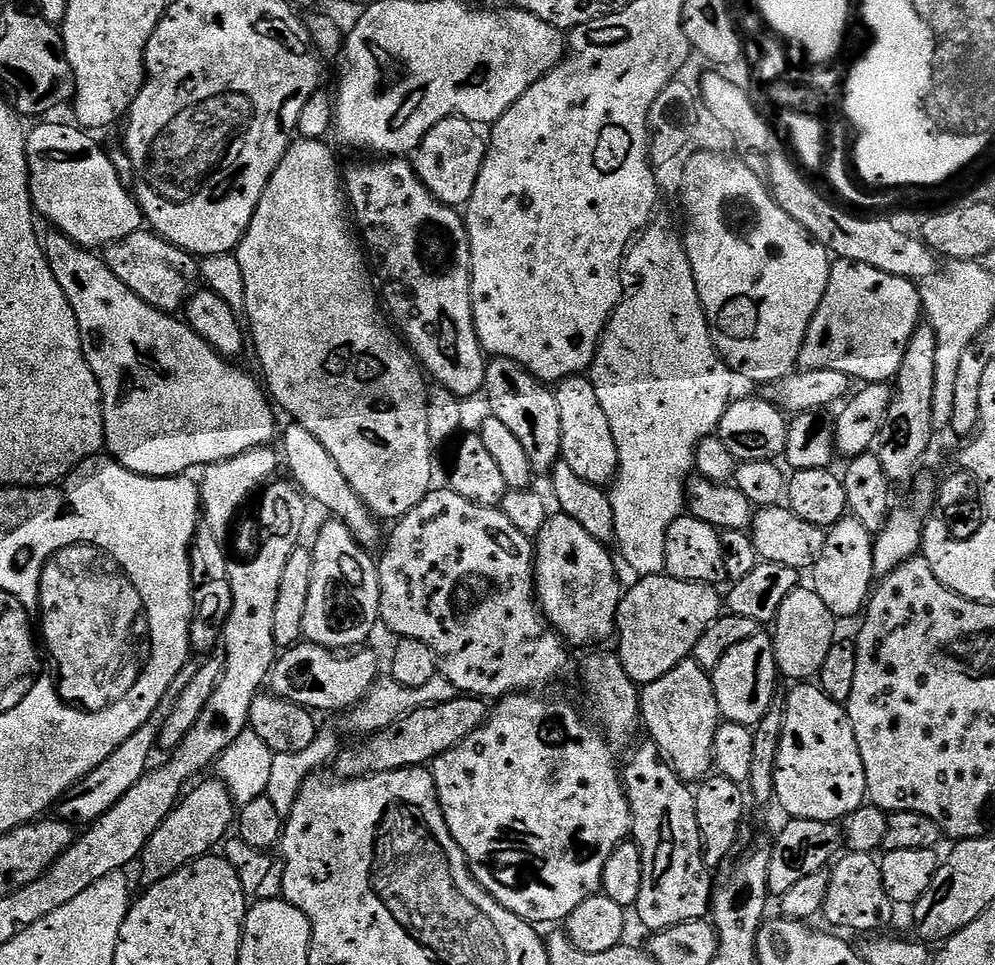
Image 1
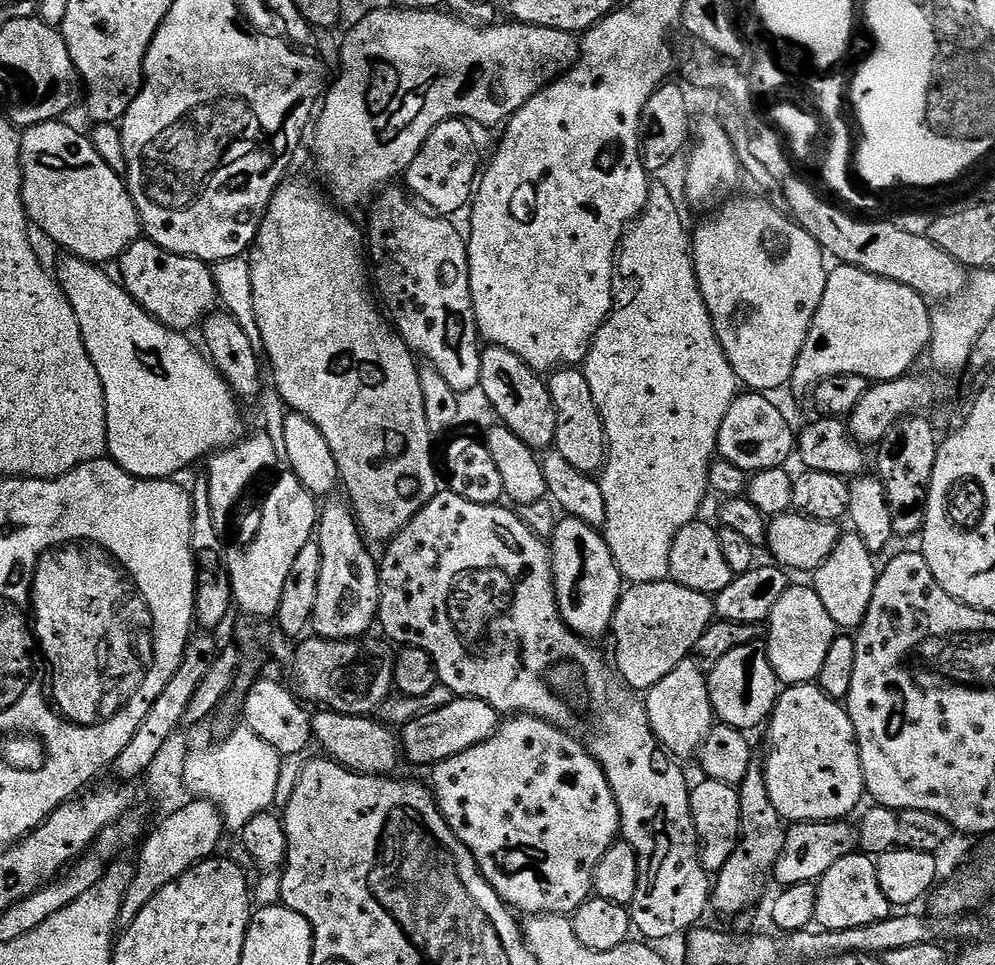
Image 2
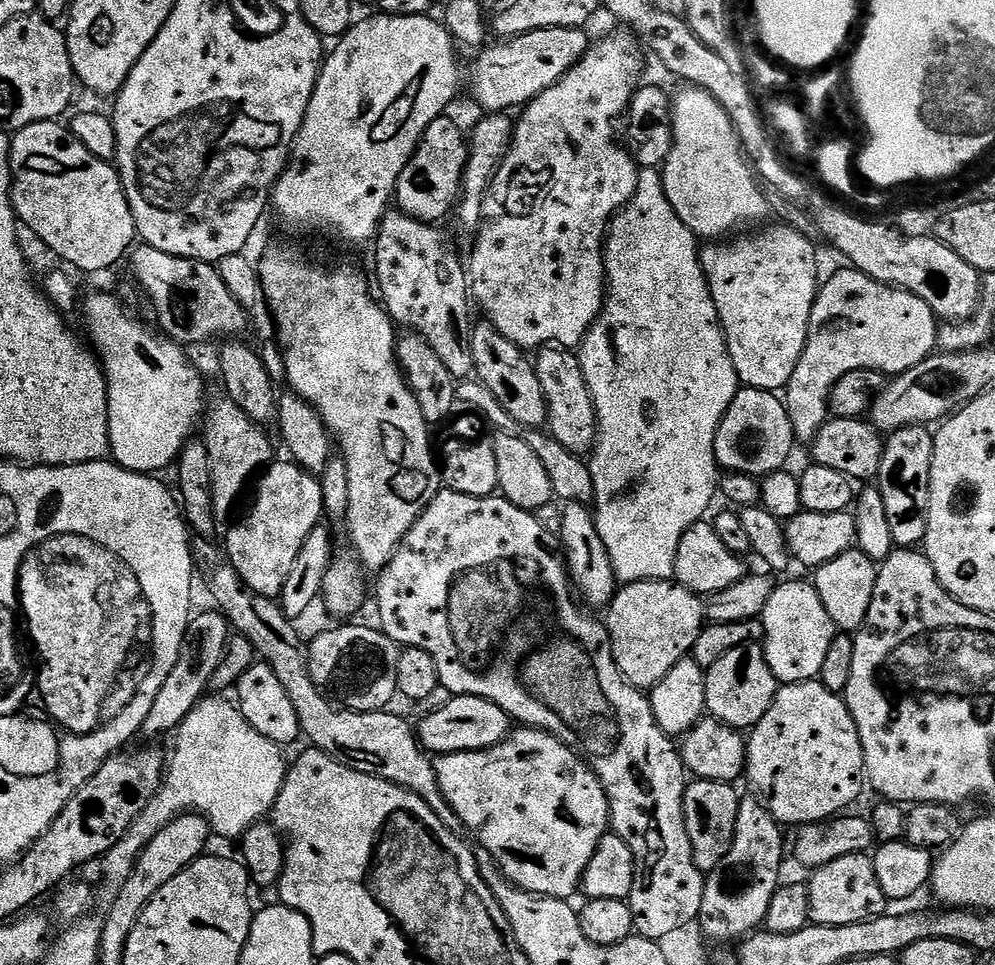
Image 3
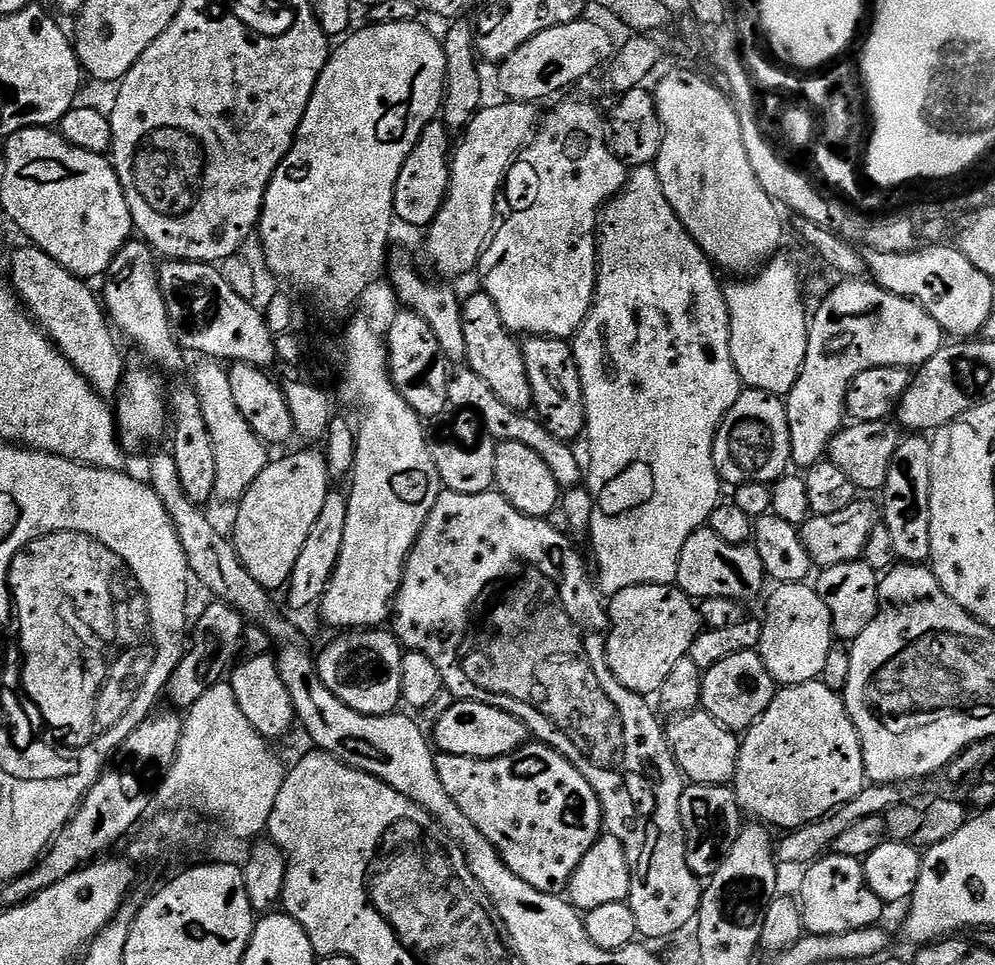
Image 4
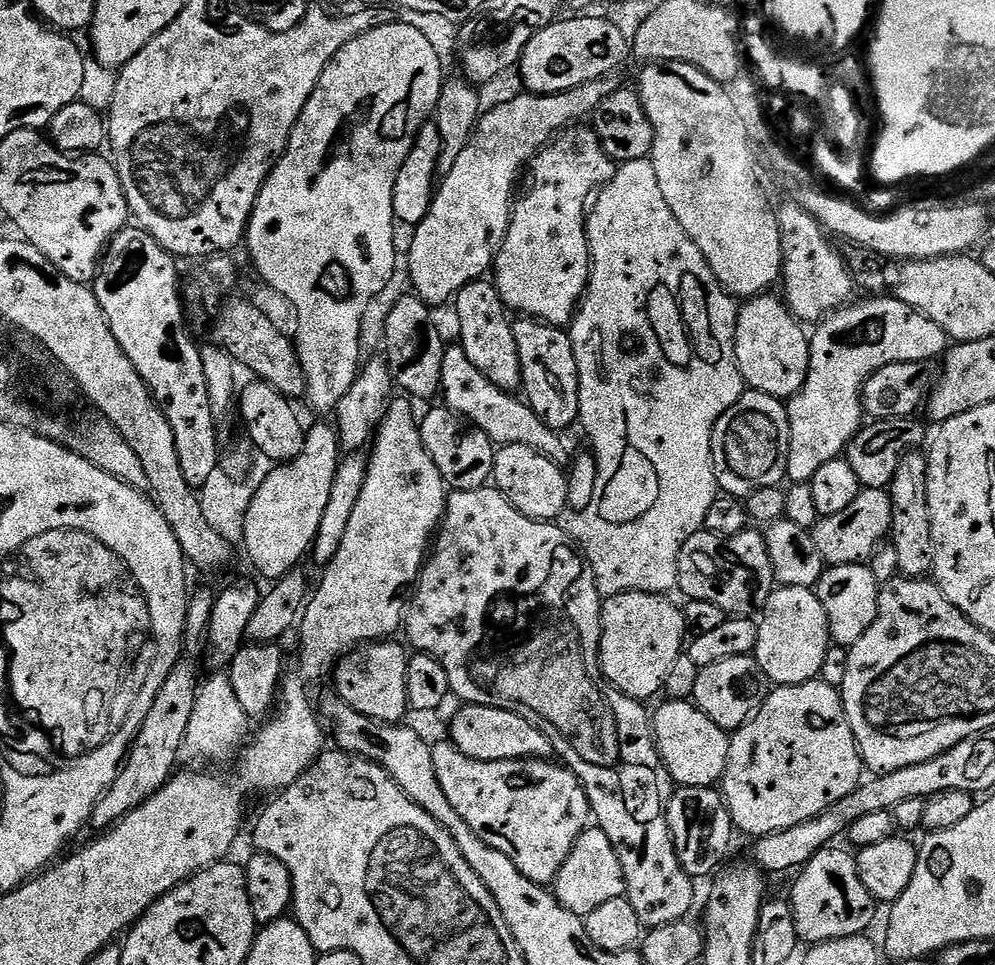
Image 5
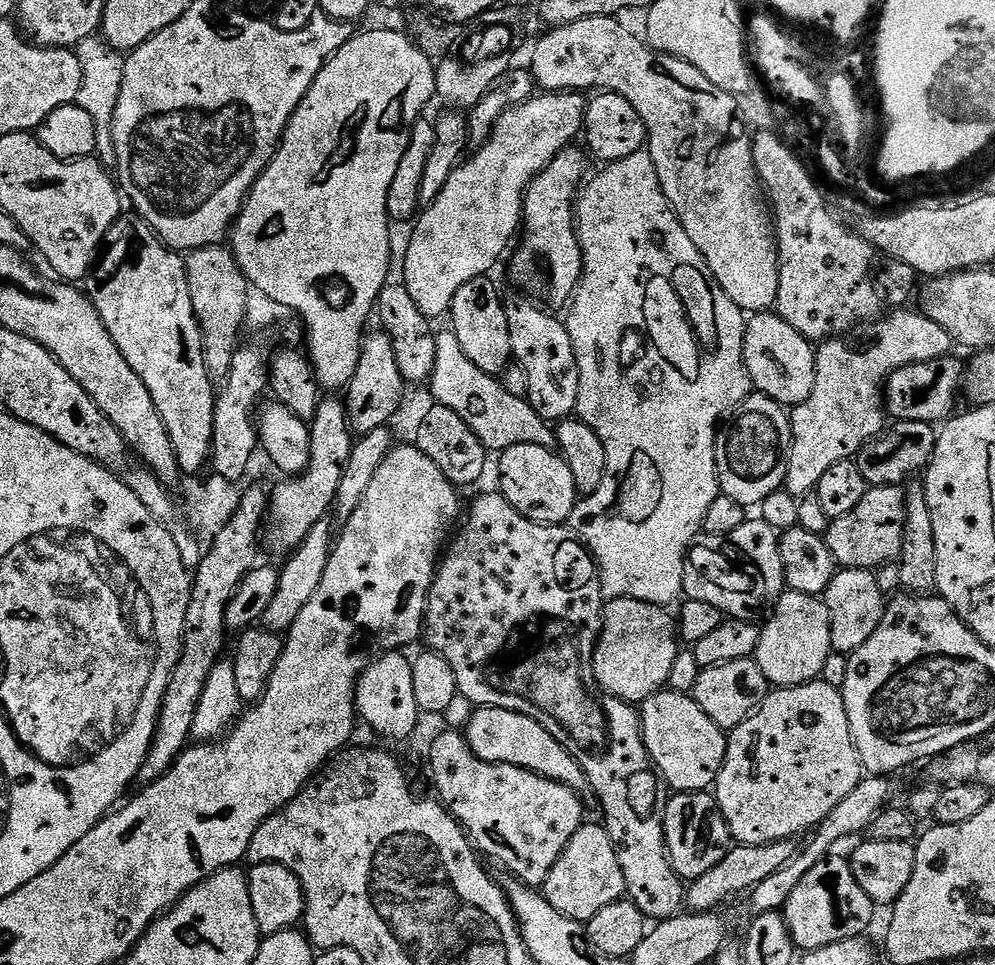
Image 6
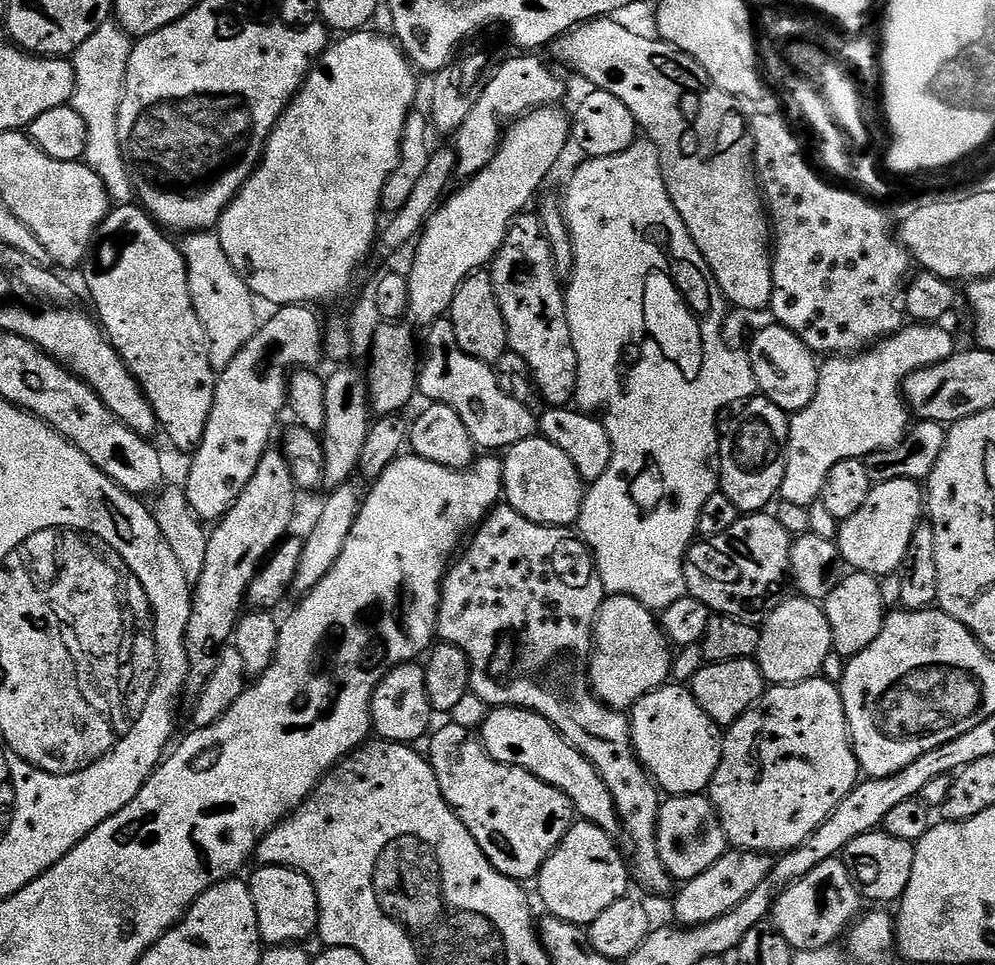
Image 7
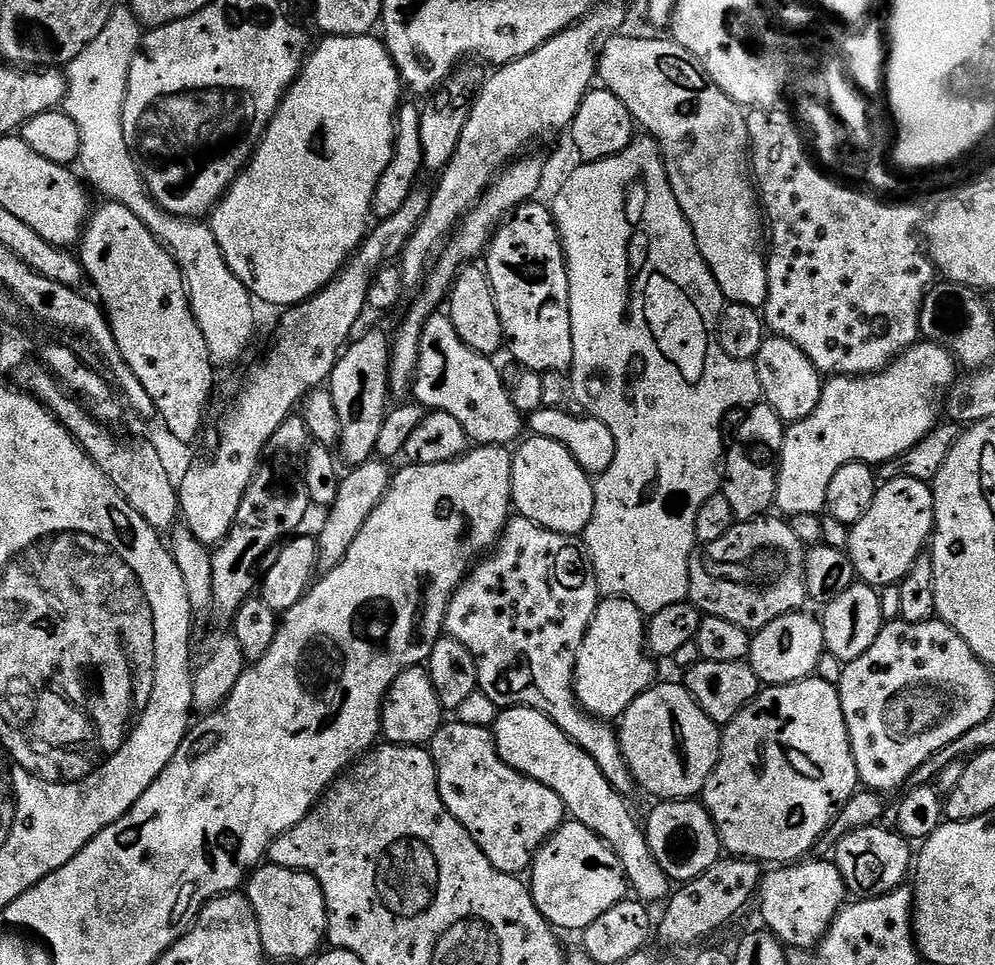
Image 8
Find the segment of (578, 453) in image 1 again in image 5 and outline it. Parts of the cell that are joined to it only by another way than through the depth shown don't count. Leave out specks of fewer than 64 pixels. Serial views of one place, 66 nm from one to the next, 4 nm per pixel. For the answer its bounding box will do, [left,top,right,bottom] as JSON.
[512,318,580,433]

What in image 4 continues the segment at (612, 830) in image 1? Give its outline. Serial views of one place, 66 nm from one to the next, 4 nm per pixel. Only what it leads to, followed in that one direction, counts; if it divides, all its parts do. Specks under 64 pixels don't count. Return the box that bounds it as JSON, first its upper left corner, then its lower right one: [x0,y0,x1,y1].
[436,742,602,894]

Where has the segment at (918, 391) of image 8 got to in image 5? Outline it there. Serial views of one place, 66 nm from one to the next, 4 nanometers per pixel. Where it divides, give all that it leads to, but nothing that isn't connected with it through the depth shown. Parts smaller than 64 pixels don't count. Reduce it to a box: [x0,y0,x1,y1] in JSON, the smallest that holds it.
[787,295,950,484]

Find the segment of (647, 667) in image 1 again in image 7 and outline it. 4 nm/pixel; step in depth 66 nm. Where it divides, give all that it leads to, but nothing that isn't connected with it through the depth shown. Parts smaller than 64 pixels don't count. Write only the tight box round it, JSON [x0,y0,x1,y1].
[586,595,672,710]

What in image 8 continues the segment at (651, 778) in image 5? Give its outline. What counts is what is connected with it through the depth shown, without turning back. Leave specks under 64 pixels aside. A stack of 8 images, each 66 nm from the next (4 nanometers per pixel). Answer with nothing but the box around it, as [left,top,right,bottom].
[444,514,634,794]

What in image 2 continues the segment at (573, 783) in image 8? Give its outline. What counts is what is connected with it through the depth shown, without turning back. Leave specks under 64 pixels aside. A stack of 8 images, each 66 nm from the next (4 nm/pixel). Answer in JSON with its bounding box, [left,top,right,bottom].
[398,696,501,766]

